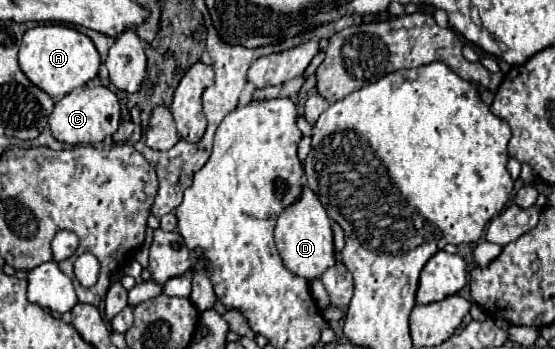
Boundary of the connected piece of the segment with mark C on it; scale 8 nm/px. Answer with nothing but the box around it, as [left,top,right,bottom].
[49,87,121,145]

